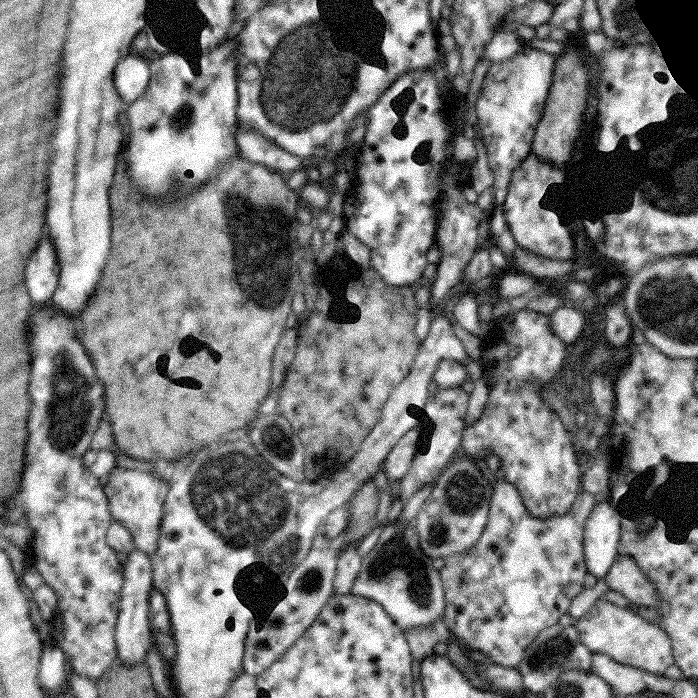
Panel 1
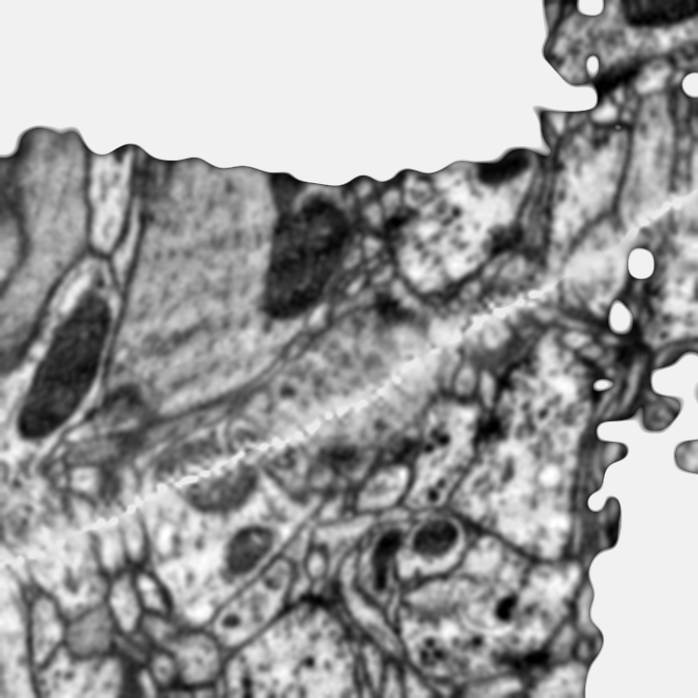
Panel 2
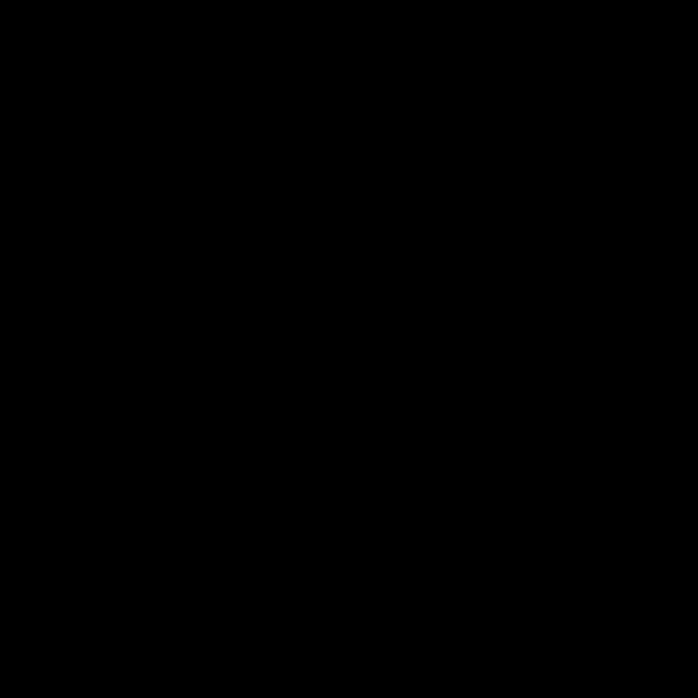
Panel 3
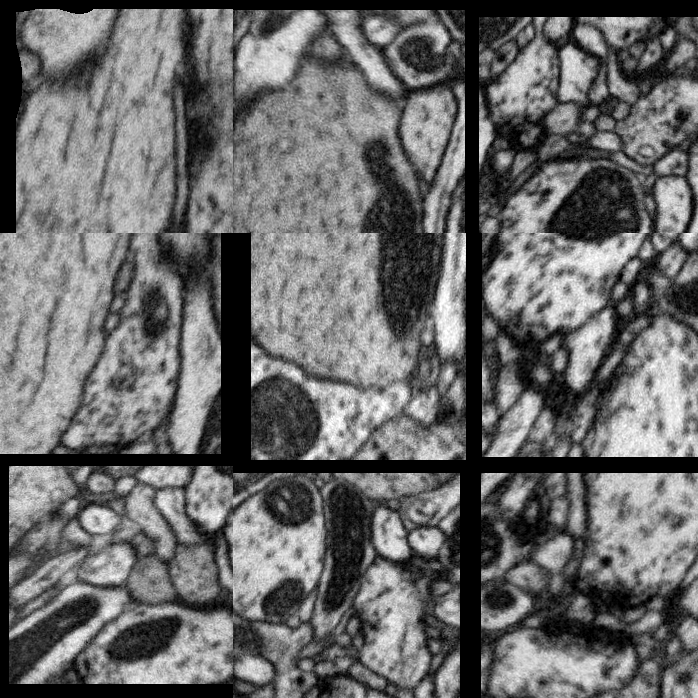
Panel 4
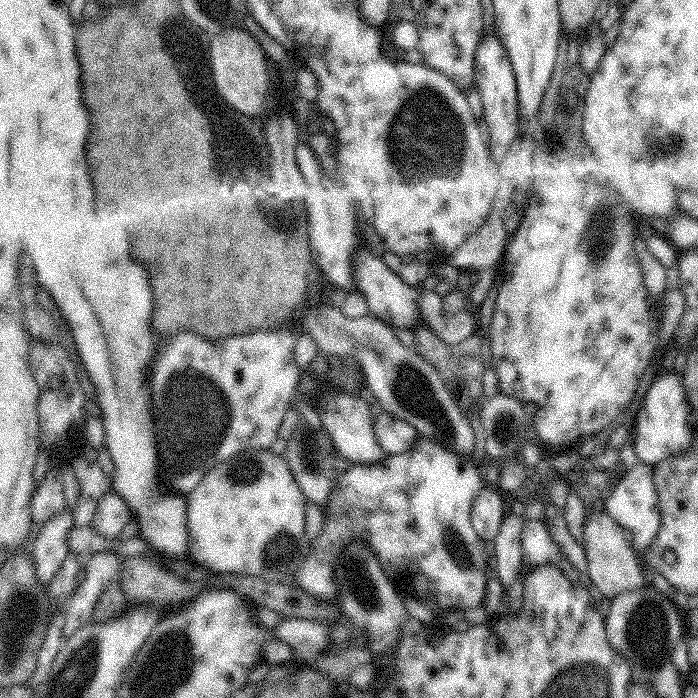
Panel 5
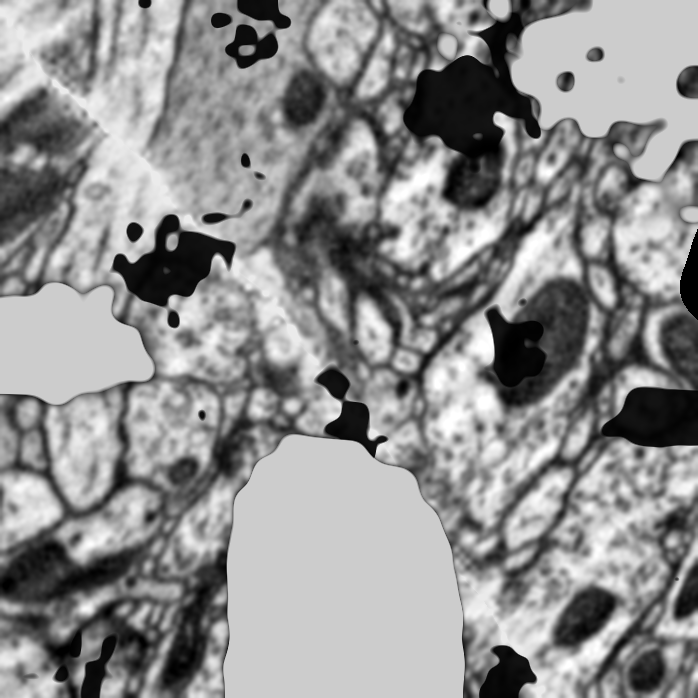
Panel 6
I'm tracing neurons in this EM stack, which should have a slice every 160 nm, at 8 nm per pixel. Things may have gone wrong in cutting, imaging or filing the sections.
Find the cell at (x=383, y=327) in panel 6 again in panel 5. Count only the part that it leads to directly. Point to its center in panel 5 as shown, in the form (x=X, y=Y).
(x=397, y=303)

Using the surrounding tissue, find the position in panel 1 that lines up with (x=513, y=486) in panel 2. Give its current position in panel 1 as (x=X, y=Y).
(x=511, y=438)

